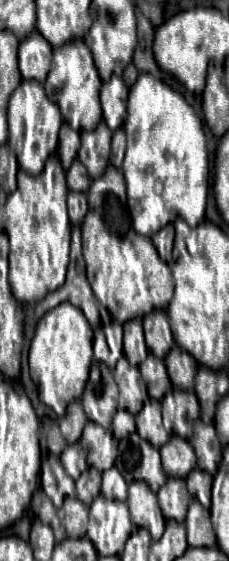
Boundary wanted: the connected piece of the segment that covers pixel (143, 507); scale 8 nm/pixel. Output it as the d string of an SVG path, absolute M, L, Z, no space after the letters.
M132 482L128 486L128 508L130 508L130 516L132 522L142 528L148 528L152 540L160 540L160 536L164 534L164 516L160 512L158 506L158 498L156 494L148 488L148 484L144 482Z

